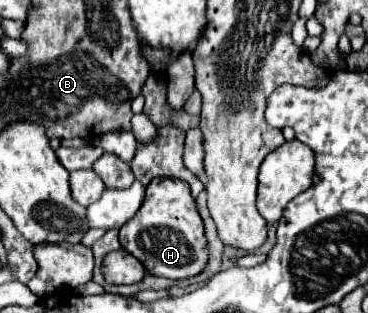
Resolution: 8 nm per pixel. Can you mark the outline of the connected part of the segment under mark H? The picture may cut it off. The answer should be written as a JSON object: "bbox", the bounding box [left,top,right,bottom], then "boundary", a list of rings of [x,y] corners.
{"bbox":[120,178,208,280],"boundary":[[[178,178],[152,180],[150,186],[146,188],[146,198],[142,202],[142,208],[138,210],[138,214],[132,220],[128,220],[120,228],[120,244],[122,244],[122,248],[126,248],[126,252],[134,254],[142,264],[146,264],[146,270],[152,276],[184,280],[184,278],[202,274],[208,264],[208,240],[204,236],[204,222],[198,214],[196,200],[190,194],[190,186]]]}

